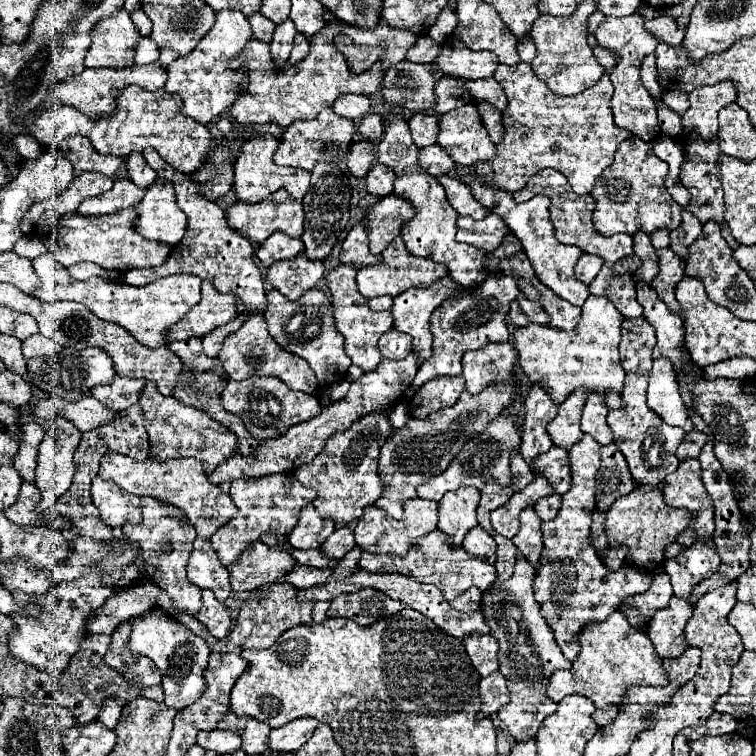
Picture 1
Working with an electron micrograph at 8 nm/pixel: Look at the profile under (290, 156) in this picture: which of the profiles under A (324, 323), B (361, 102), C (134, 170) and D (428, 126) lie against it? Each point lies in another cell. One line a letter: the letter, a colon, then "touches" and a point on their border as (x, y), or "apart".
A: apart
B: touches (342, 116)
C: apart
D: apart

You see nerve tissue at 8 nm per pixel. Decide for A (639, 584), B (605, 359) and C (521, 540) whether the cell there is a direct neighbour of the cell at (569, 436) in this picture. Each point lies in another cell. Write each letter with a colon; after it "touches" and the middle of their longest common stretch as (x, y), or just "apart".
A: touches (576, 443)
B: touches (583, 406)
C: apart

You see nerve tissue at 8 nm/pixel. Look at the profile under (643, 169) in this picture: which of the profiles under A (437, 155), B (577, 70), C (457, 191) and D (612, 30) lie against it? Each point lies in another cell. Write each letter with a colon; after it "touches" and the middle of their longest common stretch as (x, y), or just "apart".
A: apart
B: apart
C: apart
D: touches (641, 138)

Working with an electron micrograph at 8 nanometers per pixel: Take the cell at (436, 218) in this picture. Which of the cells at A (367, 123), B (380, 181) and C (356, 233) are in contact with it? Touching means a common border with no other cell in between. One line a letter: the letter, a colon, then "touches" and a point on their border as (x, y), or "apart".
A: touches (383, 130)
B: touches (393, 173)
C: apart

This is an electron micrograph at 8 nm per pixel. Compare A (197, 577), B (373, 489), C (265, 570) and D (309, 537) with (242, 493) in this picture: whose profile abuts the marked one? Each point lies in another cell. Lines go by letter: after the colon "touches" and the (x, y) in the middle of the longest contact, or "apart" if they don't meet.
A: touches (216, 554)
B: touches (305, 486)
C: touches (241, 553)
D: touches (298, 518)

